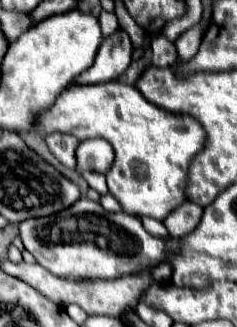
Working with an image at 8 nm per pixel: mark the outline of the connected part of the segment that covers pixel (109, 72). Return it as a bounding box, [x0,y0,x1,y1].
[73,29,133,85]

